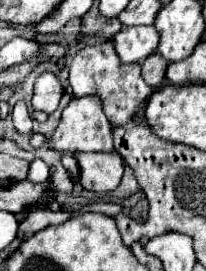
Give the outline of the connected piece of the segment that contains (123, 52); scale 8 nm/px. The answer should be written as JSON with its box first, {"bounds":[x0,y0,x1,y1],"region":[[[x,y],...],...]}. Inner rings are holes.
{"bounds":[114,25,158,63],"region":[[[138,25],[138,27],[122,27],[114,35],[114,45],[120,61],[124,63],[142,63],[148,55],[156,51],[158,31],[154,25]]]}

